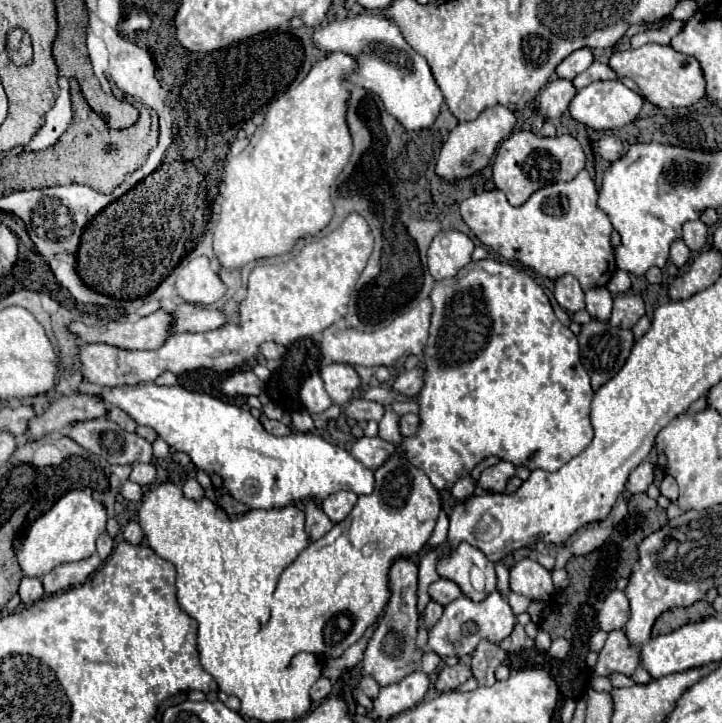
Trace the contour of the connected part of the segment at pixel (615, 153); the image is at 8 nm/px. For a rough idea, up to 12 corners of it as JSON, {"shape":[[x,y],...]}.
{"shape":[[602,137],[598,151],[606,161],[618,161],[624,153],[622,141]]}

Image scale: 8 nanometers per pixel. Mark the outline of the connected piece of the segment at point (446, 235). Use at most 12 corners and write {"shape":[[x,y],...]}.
{"shape":[[460,231],[438,233],[426,259],[418,297],[470,263],[474,243]]}

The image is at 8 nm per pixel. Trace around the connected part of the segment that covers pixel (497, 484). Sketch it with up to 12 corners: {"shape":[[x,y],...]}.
{"shape":[[500,461],[480,473],[486,491],[504,491],[514,475],[510,461]]}

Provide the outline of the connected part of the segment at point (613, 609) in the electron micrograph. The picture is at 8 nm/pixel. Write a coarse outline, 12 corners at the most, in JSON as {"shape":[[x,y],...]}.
{"shape":[[614,589],[598,611],[604,631],[622,629],[630,619],[630,601]]}

